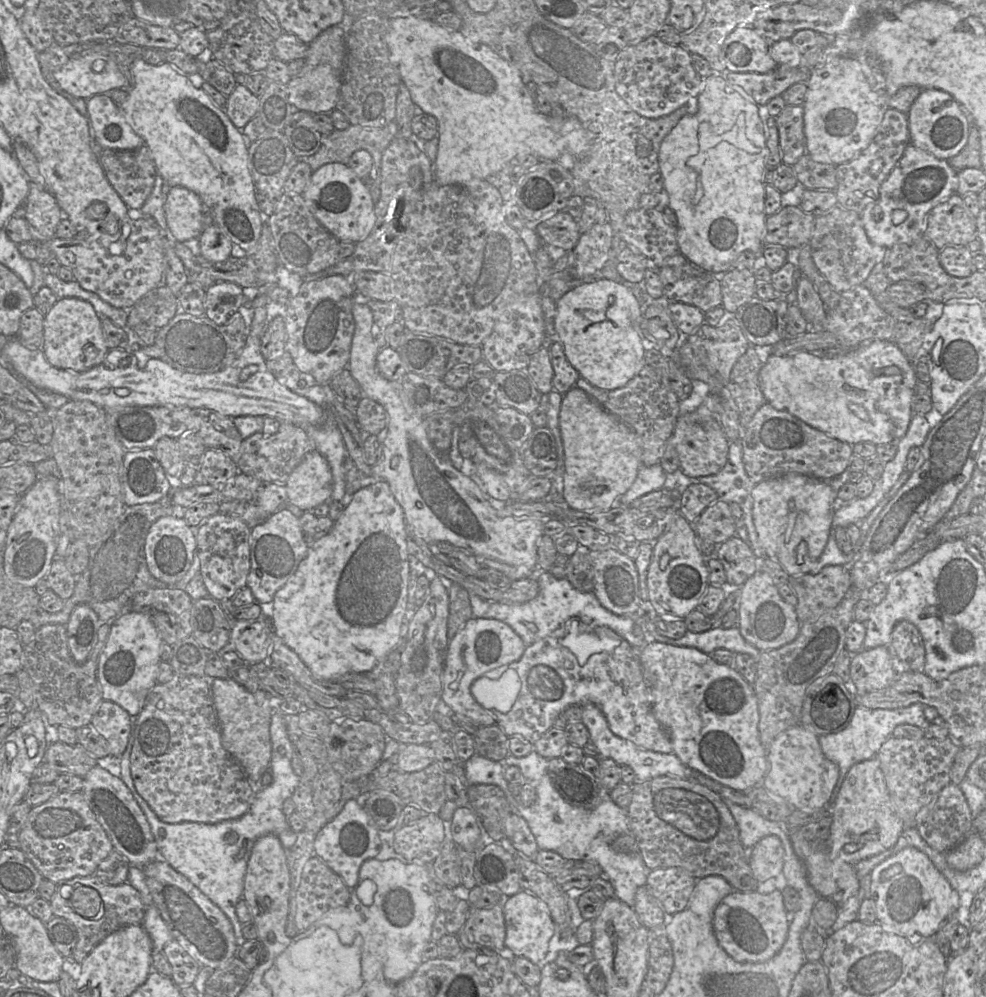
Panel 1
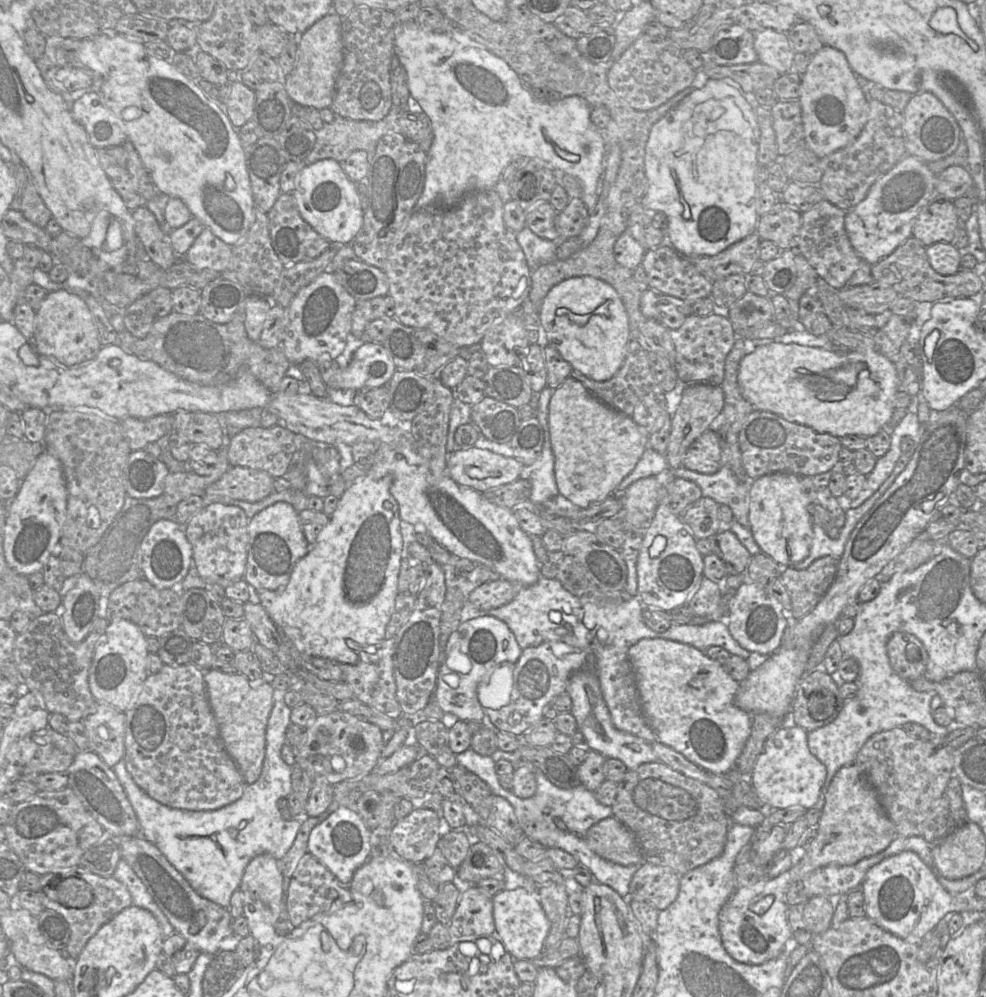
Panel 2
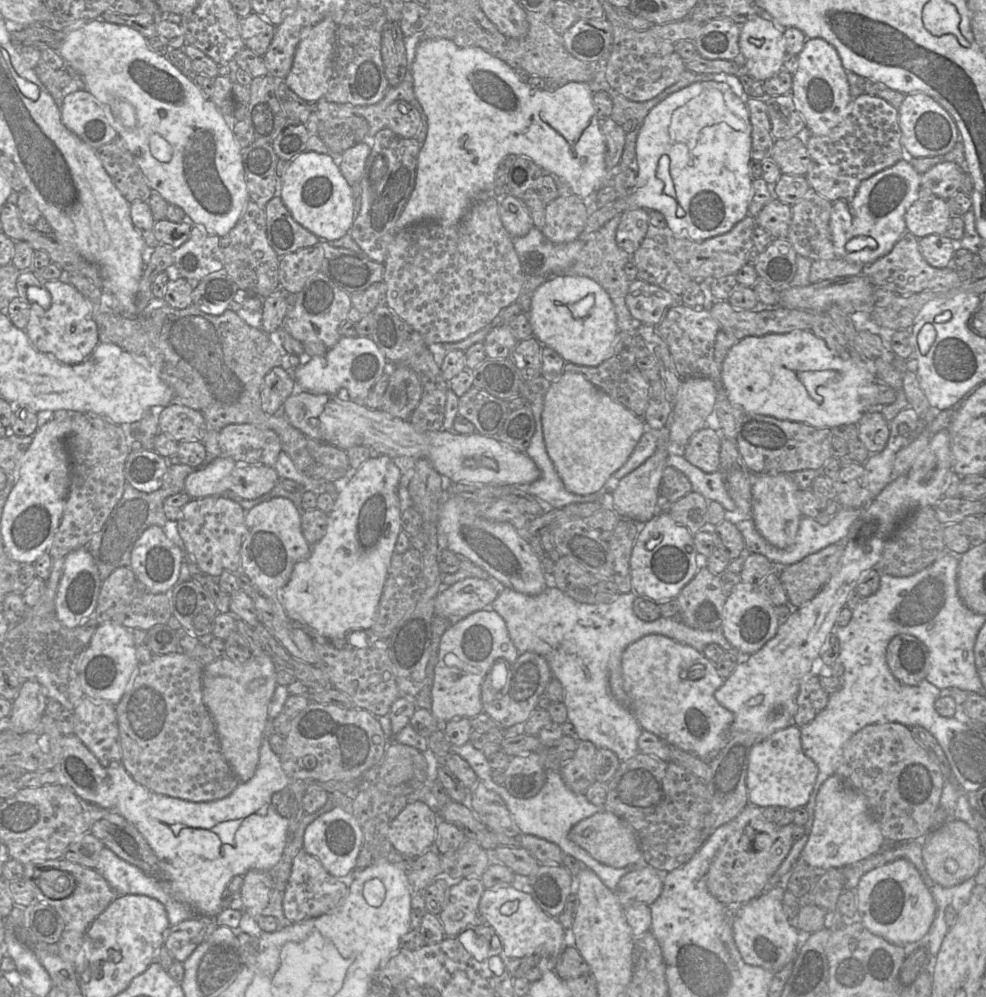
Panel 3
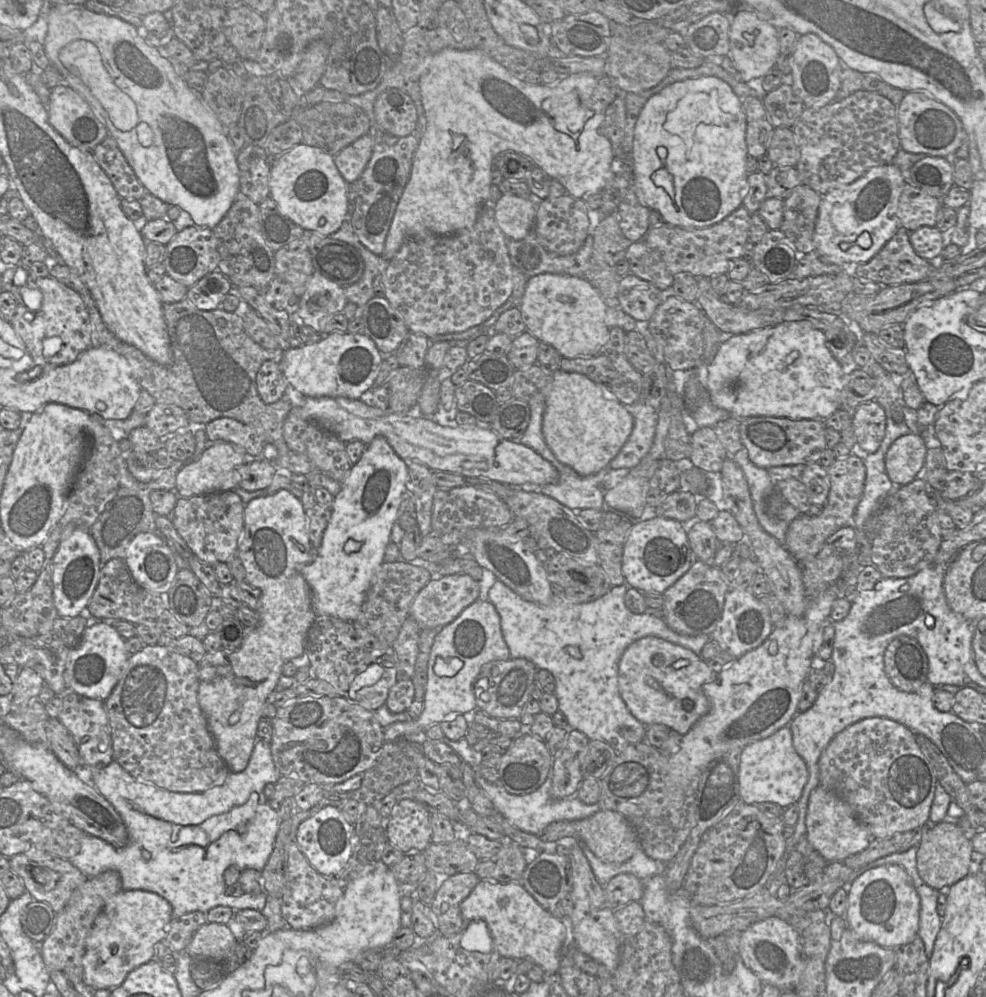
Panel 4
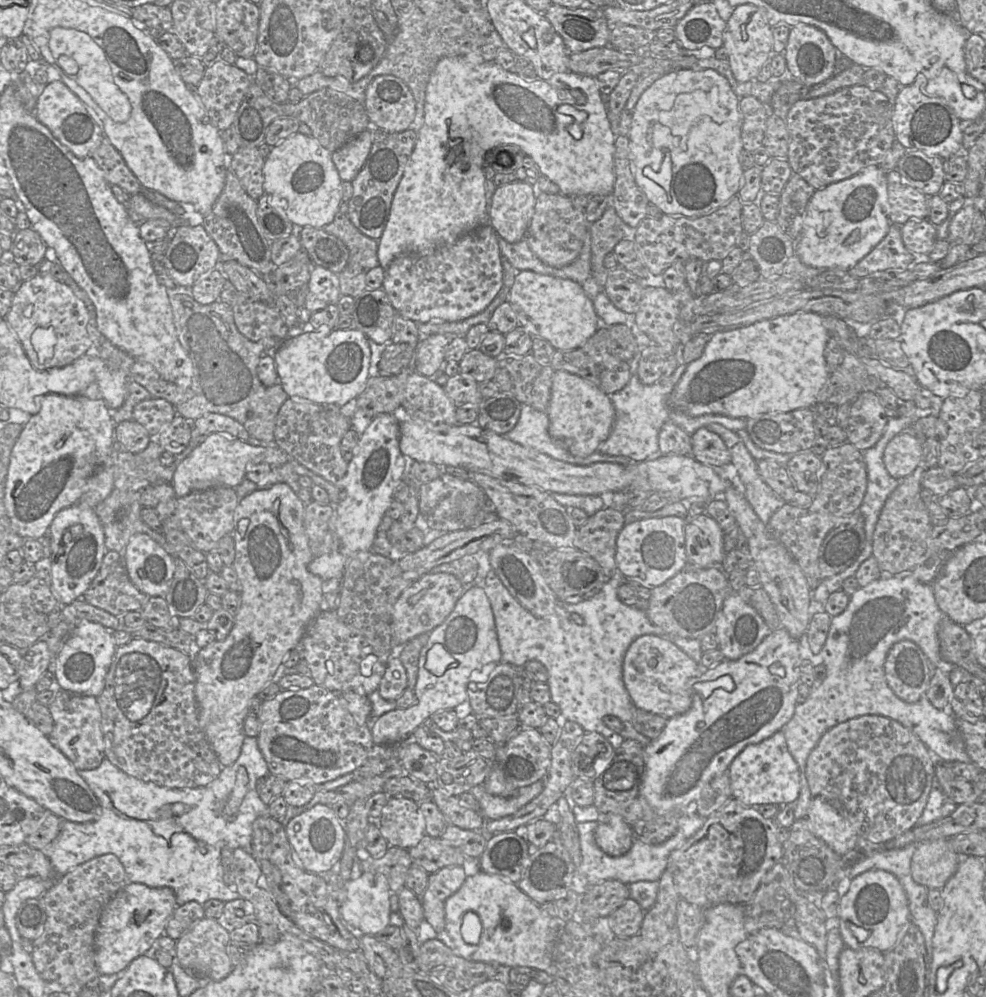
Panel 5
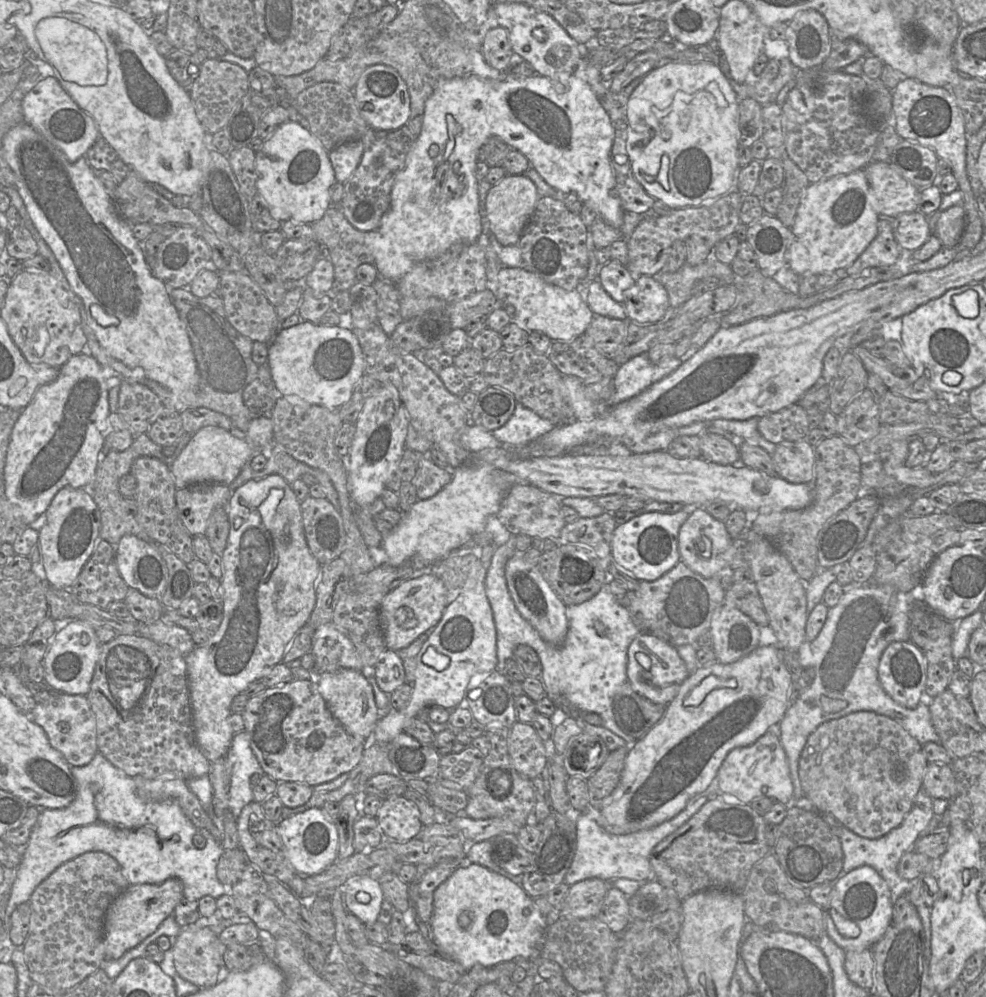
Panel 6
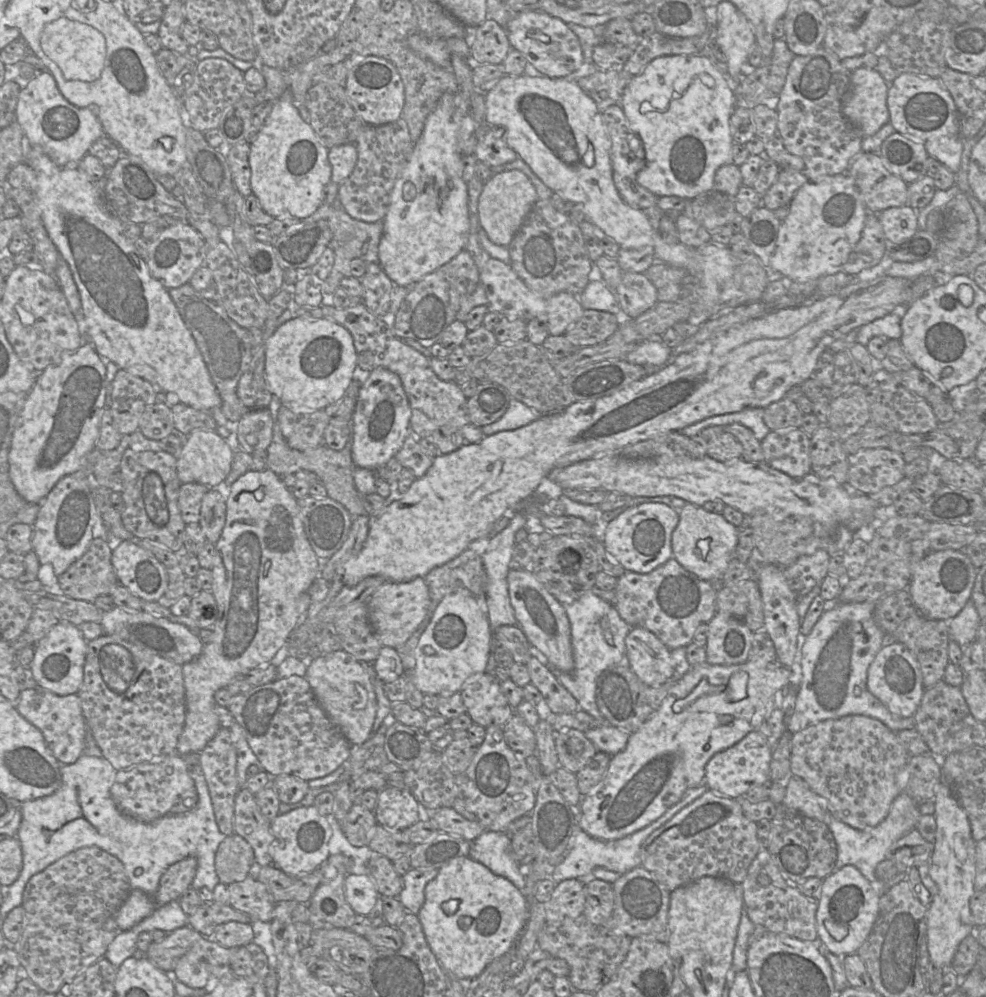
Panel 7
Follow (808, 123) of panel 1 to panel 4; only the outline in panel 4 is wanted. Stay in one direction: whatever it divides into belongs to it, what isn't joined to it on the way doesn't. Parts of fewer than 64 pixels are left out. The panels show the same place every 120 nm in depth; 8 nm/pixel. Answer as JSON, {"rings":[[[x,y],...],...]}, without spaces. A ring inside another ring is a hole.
{"rings":[[[816,34],[800,35],[790,55],[789,84],[807,108],[818,109],[836,99],[841,86],[840,59],[833,48]]]}

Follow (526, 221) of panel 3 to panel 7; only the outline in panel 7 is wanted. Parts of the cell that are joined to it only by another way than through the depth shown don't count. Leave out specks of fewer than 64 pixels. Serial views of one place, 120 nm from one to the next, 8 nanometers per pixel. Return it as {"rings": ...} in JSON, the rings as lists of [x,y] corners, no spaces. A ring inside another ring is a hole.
{"rings":[[[519,170],[494,174],[485,181],[479,198],[479,222],[490,240],[500,246],[509,246],[538,200],[537,192],[529,178]]]}

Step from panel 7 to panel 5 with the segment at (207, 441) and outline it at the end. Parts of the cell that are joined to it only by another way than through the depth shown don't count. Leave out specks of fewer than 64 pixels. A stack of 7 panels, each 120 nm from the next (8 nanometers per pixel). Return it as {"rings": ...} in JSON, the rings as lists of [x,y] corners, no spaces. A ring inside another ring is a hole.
{"rings":[[[212,433],[204,437],[189,456],[177,466],[171,485],[178,497],[213,486],[235,488],[245,478],[248,466],[265,463],[271,467],[279,467],[288,461],[288,454],[277,446],[252,446],[229,434]]]}

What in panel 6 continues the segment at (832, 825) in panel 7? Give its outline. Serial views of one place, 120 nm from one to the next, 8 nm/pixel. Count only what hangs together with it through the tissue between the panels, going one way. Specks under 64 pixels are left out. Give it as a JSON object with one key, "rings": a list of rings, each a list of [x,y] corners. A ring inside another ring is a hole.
{"rings":[[[921,789],[915,799],[913,806],[911,810],[908,812],[906,817],[904,818],[903,822],[896,827],[895,829],[891,830],[889,833],[886,835],[877,838],[877,839],[867,839],[863,838],[861,836],[858,836],[857,834],[853,833],[849,829],[845,828],[841,824],[837,824],[835,827],[832,827],[834,829],[835,833],[837,836],[840,838],[841,841],[841,847],[843,851],[843,868],[840,873],[840,877],[849,873],[850,871],[860,867],[860,866],[870,866],[873,869],[875,869],[878,874],[884,879],[886,882],[889,891],[891,893],[891,899],[892,902],[897,900],[899,897],[903,895],[907,895],[911,903],[915,906],[919,917],[921,919],[923,931],[924,931],[924,950],[925,950],[925,939],[931,939],[931,920],[930,920],[930,915],[931,915],[931,908],[926,906],[924,903],[920,891],[918,889],[916,881],[908,881],[903,878],[901,878],[898,873],[897,873],[897,865],[898,862],[900,861],[901,857],[908,852],[910,849],[913,848],[913,845],[915,844],[916,840],[921,837],[921,833],[927,828],[928,824],[930,823],[931,819],[934,816],[933,812],[933,799],[923,790]]]}

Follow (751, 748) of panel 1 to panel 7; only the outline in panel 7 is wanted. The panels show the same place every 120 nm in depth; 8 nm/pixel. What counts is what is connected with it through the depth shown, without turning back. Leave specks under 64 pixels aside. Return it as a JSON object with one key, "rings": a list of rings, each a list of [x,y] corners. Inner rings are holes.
{"rings":[[[631,627],[625,645],[628,665],[643,683],[659,687],[674,678],[671,649],[651,631]]]}

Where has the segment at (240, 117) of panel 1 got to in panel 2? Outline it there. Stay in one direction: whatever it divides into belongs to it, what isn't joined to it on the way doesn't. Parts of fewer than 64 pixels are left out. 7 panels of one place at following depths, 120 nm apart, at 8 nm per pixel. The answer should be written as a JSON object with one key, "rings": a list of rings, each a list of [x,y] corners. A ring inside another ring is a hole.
{"rings":[[[231,81],[226,114],[235,128],[242,127],[254,113],[255,91],[240,81]]]}

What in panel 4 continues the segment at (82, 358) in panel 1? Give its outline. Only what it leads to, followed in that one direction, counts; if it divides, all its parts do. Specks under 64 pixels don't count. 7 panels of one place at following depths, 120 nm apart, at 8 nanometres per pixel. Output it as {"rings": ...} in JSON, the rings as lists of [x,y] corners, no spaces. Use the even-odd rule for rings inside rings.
{"rings":[[[51,276],[41,277],[35,281],[36,288],[43,294],[40,309],[34,311],[24,304],[17,304],[15,315],[10,324],[25,344],[35,367],[42,367],[43,372],[46,366],[64,366],[73,363],[81,354],[93,347],[93,340],[90,316],[81,295]]]}

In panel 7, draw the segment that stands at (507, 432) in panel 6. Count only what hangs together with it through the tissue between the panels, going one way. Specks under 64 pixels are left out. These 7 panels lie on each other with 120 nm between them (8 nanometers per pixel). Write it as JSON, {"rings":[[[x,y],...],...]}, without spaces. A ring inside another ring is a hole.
{"rings":[[[512,397],[502,417],[492,424],[481,427],[481,431],[485,436],[489,436],[500,431],[514,430],[530,424],[541,416],[537,410]]]}

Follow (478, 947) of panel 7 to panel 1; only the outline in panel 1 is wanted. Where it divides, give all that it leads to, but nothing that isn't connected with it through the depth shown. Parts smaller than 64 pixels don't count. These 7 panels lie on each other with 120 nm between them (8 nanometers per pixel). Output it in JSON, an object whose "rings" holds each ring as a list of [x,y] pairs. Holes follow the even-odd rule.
{"rings":[[[521,890],[510,897],[504,897],[502,907],[506,926],[507,954],[511,957],[524,957],[538,964],[546,957],[549,941],[555,933],[555,923],[547,904],[535,894]]]}

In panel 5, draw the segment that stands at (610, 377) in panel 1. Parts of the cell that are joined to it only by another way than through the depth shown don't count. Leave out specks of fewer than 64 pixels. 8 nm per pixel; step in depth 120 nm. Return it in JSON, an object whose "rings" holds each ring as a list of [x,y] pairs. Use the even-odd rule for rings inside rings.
{"rings":[[[519,271],[510,290],[508,302],[517,314],[518,322],[532,338],[548,341],[555,350],[576,349],[592,337],[600,327],[587,286],[533,271]]]}

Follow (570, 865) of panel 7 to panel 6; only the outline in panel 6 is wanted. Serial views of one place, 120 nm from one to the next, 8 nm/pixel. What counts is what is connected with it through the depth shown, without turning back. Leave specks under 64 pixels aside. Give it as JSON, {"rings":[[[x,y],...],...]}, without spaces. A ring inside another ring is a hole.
{"rings":[[[716,777],[702,796],[691,800],[676,816],[652,828],[626,834],[610,833],[598,824],[596,819],[599,817],[599,811],[594,809],[590,803],[582,811],[575,809],[576,852],[563,883],[571,886],[589,878],[599,878],[607,882],[618,878],[626,878],[641,883],[656,879],[650,863],[650,856],[654,847],[685,824],[700,810],[709,798],[717,793],[719,793],[719,791],[717,789]]]}

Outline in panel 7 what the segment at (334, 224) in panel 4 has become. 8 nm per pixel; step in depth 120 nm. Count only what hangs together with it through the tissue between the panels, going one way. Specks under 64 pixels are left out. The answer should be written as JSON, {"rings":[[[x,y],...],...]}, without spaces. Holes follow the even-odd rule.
{"rings":[[[290,91],[273,104],[256,140],[250,145],[252,193],[262,209],[272,217],[304,219],[323,204],[324,188],[331,182],[329,149],[319,141],[310,123],[301,118]]]}

